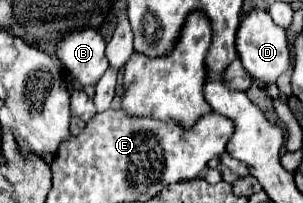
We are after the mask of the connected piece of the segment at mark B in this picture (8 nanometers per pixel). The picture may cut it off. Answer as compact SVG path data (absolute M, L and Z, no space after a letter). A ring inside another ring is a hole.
M92 27L66 35L58 43L56 55L62 61L64 69L72 73L82 83L82 87L98 83L98 79L108 69L106 41Z

